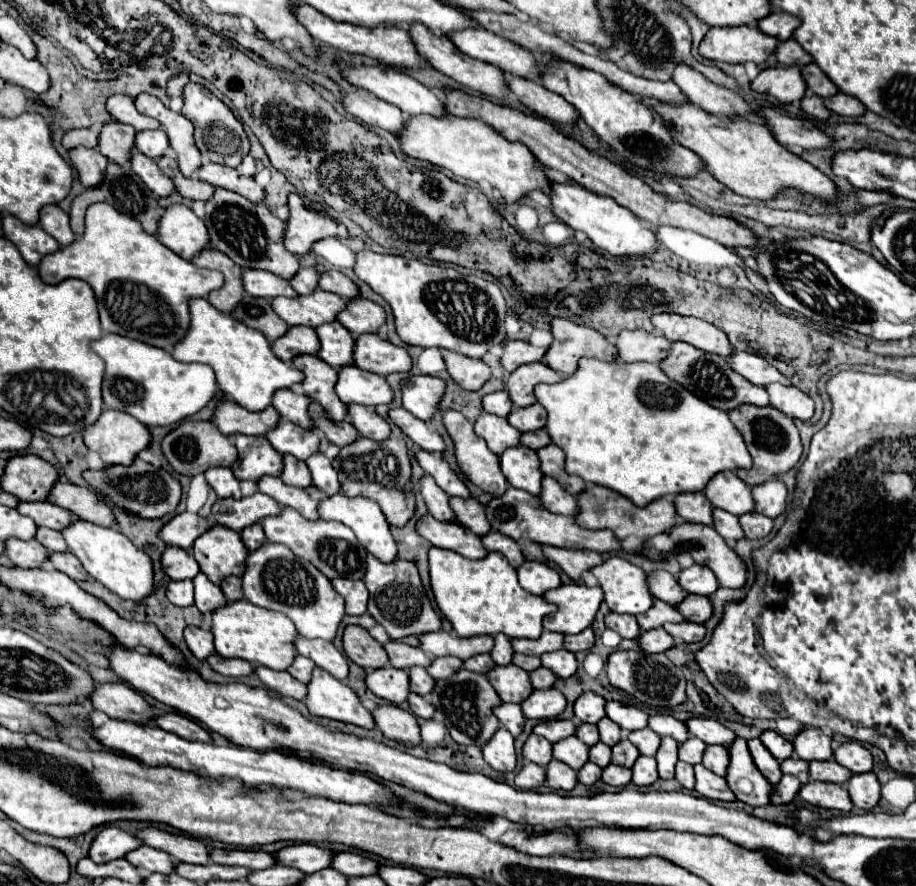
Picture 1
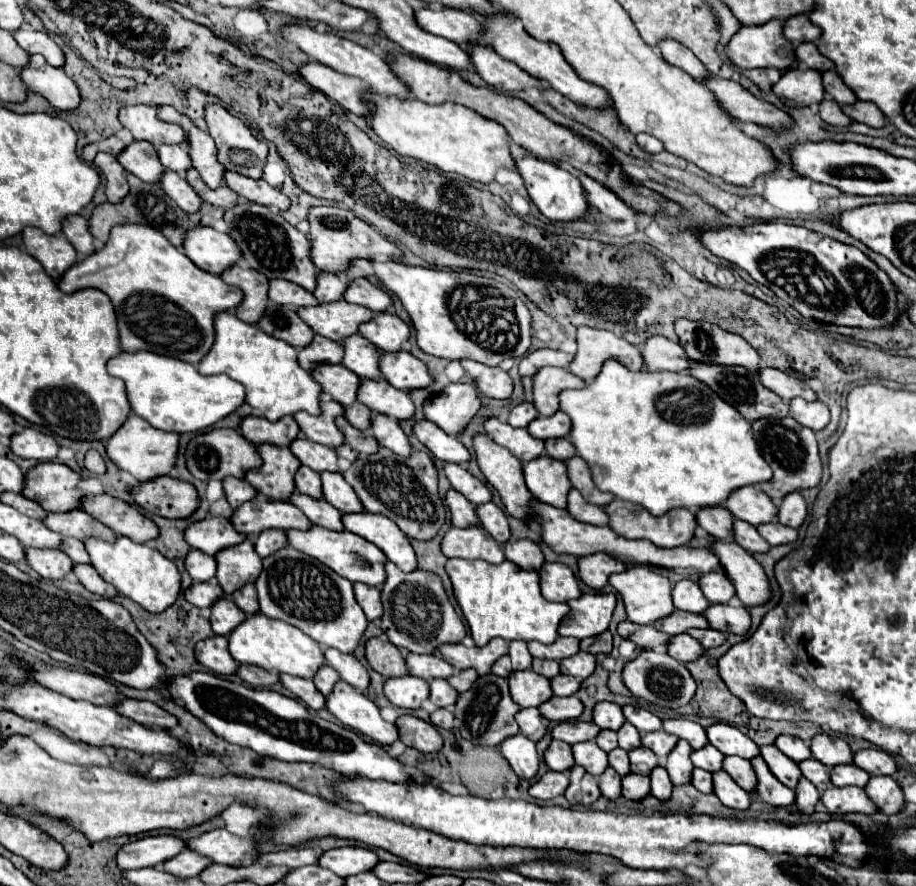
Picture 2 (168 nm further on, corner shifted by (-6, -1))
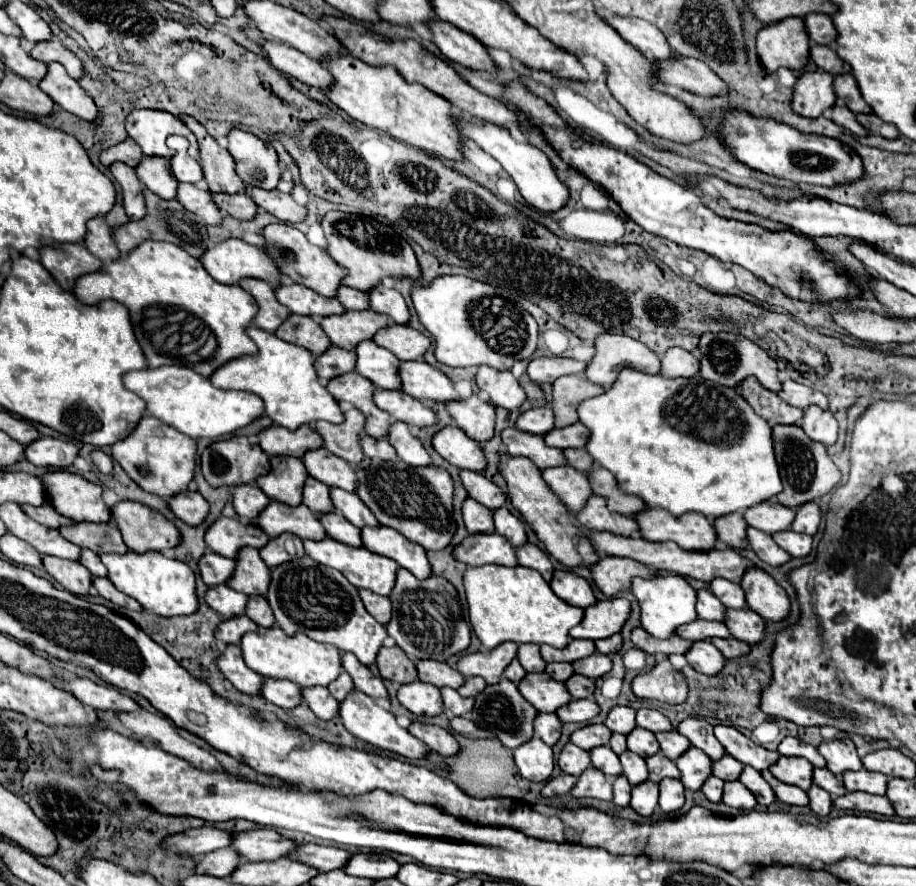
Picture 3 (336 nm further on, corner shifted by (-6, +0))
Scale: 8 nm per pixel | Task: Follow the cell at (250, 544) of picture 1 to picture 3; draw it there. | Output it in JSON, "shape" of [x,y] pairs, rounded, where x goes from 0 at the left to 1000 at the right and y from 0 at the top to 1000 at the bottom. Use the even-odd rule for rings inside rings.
{"shape":[[[309,602],[307,606],[296,608],[283,624],[285,624],[285,631],[298,642],[311,633],[329,631],[333,626],[333,620],[326,606],[320,606],[318,602]]]}

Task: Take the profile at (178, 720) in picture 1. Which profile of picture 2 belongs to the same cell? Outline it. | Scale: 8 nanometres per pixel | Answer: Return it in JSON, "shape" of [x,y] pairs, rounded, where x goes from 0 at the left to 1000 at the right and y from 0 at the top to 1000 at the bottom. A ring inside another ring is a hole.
{"shape":[[[136,788],[132,795],[128,795],[126,801],[130,806],[136,806],[139,810],[156,817],[156,819],[171,819],[171,822],[178,822],[178,824],[187,824],[195,817],[195,813],[189,806],[184,806],[182,801],[174,799],[167,792]]]}

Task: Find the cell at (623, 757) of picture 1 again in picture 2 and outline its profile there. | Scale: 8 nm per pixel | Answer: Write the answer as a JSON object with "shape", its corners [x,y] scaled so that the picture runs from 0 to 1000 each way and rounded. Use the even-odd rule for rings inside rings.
{"shape":[[[691,844],[687,849],[687,860],[689,860],[689,869],[693,874],[702,874],[709,876],[709,871],[719,862],[719,856],[709,847],[709,844]]]}

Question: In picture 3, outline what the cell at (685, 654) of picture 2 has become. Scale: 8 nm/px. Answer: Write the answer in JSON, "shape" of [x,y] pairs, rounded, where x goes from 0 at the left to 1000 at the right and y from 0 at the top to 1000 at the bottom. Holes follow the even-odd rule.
{"shape":[[[774,723],[757,726],[757,730],[750,735],[748,742],[759,757],[770,762],[783,762],[791,751],[789,737],[783,735]]]}

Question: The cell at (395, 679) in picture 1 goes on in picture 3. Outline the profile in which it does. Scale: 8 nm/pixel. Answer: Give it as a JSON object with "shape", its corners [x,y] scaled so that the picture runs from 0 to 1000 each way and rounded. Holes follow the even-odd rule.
{"shape":[[[451,769],[451,771],[438,773],[433,789],[451,807],[473,809],[484,802],[481,780],[475,773],[464,773],[462,769]]]}

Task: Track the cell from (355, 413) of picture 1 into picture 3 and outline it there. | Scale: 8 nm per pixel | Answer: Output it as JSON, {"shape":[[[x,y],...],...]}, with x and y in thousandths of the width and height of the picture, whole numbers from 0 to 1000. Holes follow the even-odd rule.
{"shape":[[[436,475],[429,477],[427,484],[425,484],[422,495],[425,495],[425,500],[431,505],[433,514],[436,514],[444,525],[451,525],[451,527],[471,525],[468,511],[464,509],[462,500],[447,486],[447,480],[436,477]]]}

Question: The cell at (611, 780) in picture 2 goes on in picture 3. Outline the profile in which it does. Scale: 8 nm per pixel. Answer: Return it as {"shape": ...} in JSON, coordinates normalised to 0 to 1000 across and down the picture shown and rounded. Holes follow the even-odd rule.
{"shape":[[[676,875],[671,881],[669,881],[669,906],[674,909],[674,911],[684,911],[687,909],[687,902],[689,902],[689,886],[687,886],[687,881],[680,877],[680,875]]]}

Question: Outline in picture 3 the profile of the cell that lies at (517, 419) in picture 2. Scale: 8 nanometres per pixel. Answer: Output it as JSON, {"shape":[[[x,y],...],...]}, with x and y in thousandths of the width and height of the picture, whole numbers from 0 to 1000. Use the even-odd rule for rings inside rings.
{"shape":[[[588,459],[588,462],[578,462],[573,464],[567,473],[564,473],[564,482],[569,486],[575,489],[584,489],[584,491],[595,491],[602,484],[606,484],[606,475],[604,475],[604,464],[602,459]]]}

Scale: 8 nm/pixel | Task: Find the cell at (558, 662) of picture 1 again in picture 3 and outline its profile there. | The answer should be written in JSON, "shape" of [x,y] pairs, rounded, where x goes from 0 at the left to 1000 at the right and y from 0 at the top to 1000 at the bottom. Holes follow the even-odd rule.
{"shape":[[[650,735],[647,739],[628,746],[626,753],[628,753],[628,760],[632,760],[632,762],[645,764],[645,766],[654,766],[654,764],[663,762],[669,755],[669,748],[667,748],[665,739],[656,739],[656,737]]]}

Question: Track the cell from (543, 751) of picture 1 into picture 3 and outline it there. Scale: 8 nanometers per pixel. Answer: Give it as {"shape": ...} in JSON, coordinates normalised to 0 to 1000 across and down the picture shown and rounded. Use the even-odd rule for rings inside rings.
{"shape":[[[619,839],[610,852],[610,866],[615,868],[615,872],[632,877],[639,868],[645,866],[645,854],[641,848],[634,848],[630,841]]]}

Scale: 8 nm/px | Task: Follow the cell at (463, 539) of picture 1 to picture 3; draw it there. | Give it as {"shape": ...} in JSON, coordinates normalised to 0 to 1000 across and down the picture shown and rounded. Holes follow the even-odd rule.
{"shape":[[[545,602],[512,604],[510,608],[505,608],[503,615],[497,617],[495,626],[499,633],[512,640],[523,640],[523,638],[534,638],[534,635],[564,640],[562,617]]]}

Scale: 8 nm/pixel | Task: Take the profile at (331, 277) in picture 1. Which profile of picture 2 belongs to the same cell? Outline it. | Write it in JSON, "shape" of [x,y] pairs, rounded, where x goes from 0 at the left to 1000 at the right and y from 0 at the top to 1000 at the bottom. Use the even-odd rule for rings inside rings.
{"shape":[[[390,314],[379,323],[377,339],[401,345],[407,352],[418,352],[418,350],[427,348],[427,334],[418,325],[405,321],[398,314]]]}

